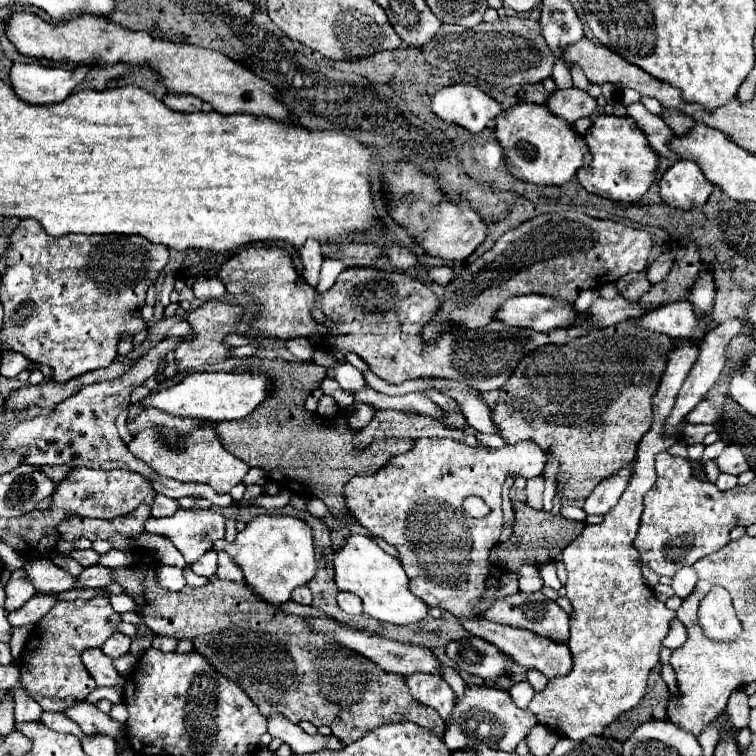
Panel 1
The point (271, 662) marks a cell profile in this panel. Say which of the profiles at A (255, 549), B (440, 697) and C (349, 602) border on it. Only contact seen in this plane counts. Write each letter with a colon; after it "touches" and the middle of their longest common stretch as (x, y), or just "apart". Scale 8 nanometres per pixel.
A: touches (255, 596)
B: touches (424, 703)
C: apart

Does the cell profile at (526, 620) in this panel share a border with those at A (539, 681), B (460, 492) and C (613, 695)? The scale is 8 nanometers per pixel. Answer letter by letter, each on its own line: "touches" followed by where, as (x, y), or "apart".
A: apart
B: touches (524, 628)
C: touches (569, 630)

